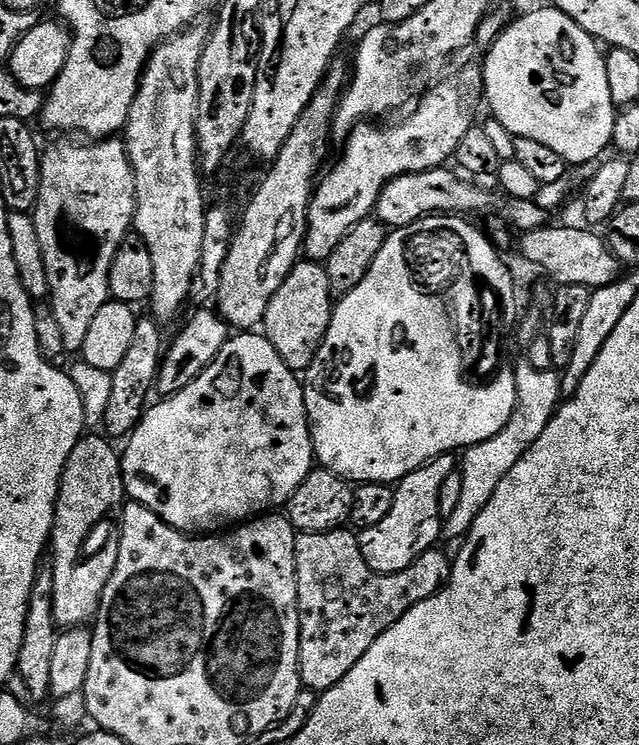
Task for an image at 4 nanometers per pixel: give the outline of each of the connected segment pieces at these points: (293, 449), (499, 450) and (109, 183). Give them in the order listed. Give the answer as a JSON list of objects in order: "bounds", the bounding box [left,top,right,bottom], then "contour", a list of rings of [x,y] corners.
[{"bounds":[120,334,314,534],"contour":[[[236,334],[222,346],[218,358],[200,377],[186,390],[169,396],[159,401],[161,404],[153,403],[145,411],[140,420],[140,425],[127,437],[125,448],[122,448],[122,459],[120,469],[124,471],[124,491],[129,501],[146,506],[158,514],[172,527],[185,534],[220,534],[233,526],[239,526],[261,514],[280,510],[287,505],[288,500],[302,486],[302,482],[312,473],[314,467],[314,453],[312,451],[312,430],[308,427],[308,415],[304,405],[304,386],[298,379],[297,373],[291,372],[278,358],[278,350],[270,346],[268,337],[263,334]]]},{"bounds":[442,358,562,541],"contour":[[[526,358],[517,359],[514,364],[516,374],[516,405],[514,414],[510,414],[510,422],[494,434],[494,438],[486,438],[486,442],[478,442],[475,446],[467,449],[463,453],[462,459],[458,464],[458,471],[462,478],[462,495],[458,501],[458,507],[454,514],[450,514],[442,524],[442,536],[445,541],[463,540],[468,535],[468,531],[474,526],[474,518],[482,514],[486,502],[494,498],[494,490],[498,490],[498,482],[514,470],[514,462],[542,438],[542,430],[552,421],[552,415],[556,413],[557,408],[562,403],[560,394],[559,371],[553,370],[543,372],[534,370]]]},{"bounds":[34,138,136,354],"contour":[[[60,138],[57,144],[43,149],[40,158],[40,189],[34,209],[38,226],[38,242],[42,242],[42,258],[46,262],[48,294],[54,318],[62,330],[62,339],[68,354],[79,353],[86,342],[86,333],[94,314],[108,303],[108,279],[110,262],[120,245],[129,239],[136,219],[136,187],[134,174],[128,161],[128,150],[120,138],[99,142],[71,144],[71,139]]]}]

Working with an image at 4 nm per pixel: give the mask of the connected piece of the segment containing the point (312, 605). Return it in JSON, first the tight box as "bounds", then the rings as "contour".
{"bounds":[296,528,453,694],"contour":[[[336,528],[332,532],[305,532],[296,537],[296,585],[300,603],[300,682],[307,691],[317,694],[329,692],[335,684],[342,682],[342,678],[346,678],[346,674],[350,674],[350,670],[354,670],[354,666],[360,661],[362,654],[366,654],[366,650],[370,650],[370,646],[374,646],[374,642],[378,642],[378,638],[382,638],[382,634],[386,634],[386,630],[390,630],[390,626],[394,626],[394,622],[398,618],[402,618],[402,614],[406,614],[414,606],[418,606],[418,602],[429,600],[436,595],[452,576],[453,561],[442,550],[422,553],[410,567],[393,576],[378,574],[374,570],[370,570],[370,566],[366,566],[357,533],[348,531],[344,528]]]}

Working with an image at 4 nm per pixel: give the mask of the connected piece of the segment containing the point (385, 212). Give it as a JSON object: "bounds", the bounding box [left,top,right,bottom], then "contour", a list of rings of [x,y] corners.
{"bounds":[375,167,545,233],"contour":[[[447,167],[432,168],[430,171],[416,172],[414,175],[402,175],[392,179],[376,203],[375,217],[385,227],[402,230],[407,225],[416,224],[432,212],[439,214],[463,215],[494,214],[504,221],[510,222],[519,233],[532,232],[545,225],[543,215],[537,214],[535,205],[526,199],[510,198],[499,190],[490,192],[484,188],[474,186],[455,171],[450,172]]]}

